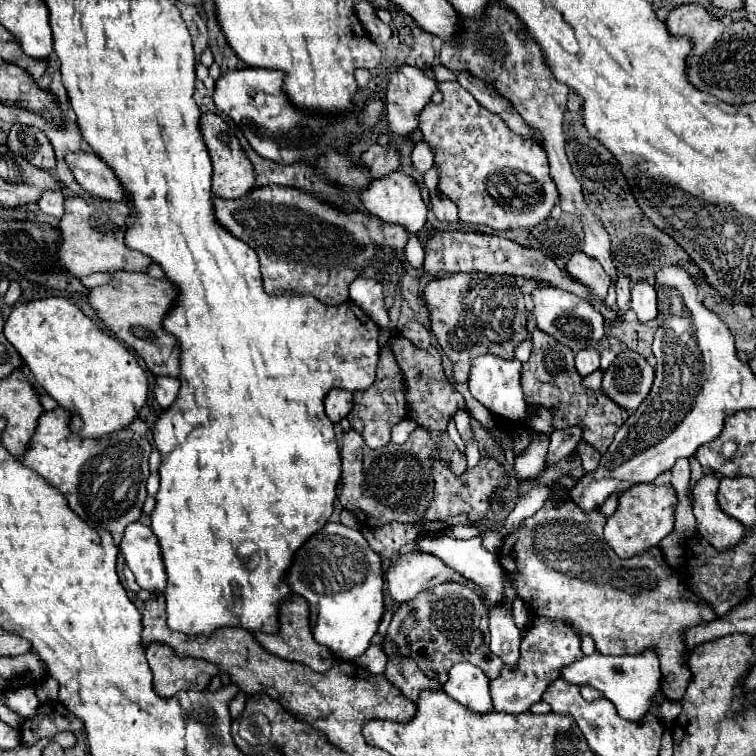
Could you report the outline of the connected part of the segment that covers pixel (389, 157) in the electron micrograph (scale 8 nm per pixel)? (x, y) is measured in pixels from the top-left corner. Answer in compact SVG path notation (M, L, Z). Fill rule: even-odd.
M374 144L362 154L362 158L356 162L356 166L368 168L370 178L376 180L376 178L382 178L390 172L396 172L400 168L400 158L398 158L398 152L392 148L392 144L388 148L382 148L380 144Z

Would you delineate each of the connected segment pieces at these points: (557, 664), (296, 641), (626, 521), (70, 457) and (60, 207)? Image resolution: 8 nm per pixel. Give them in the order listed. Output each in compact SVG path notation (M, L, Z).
M534 616L530 626L526 628L520 644L520 660L516 666L504 666L500 676L490 682L492 690L492 700L494 700L494 710L498 712L528 712L532 704L542 700L544 690L560 678L560 670L576 660L580 660L584 654L580 650L580 638L568 630L560 620L554 618L544 618L544 616Z
M292 596L288 602L282 604L282 614L280 614L280 630L276 634L262 634L262 632L256 632L256 640L272 654L284 658L284 660L290 660L290 662L300 662L300 664L306 664L310 666L312 670L316 672L324 672L324 670L330 670L332 664L336 662L336 656L320 646L312 632L310 632L310 606L304 598L300 596Z
M632 486L618 498L616 512L608 518L604 526L604 540L620 558L632 558L658 546L664 536L668 536L674 528L674 508L678 498L672 486Z
M60 406L52 412L44 412L28 450L18 460L60 488L70 508L88 526L110 530L114 542L120 544L126 526L138 522L146 500L146 480L150 474L148 456L152 452L148 424L142 418L134 418L132 424L110 436L80 438L70 430L70 418L72 414Z
M56 190L44 192L40 202L38 202L38 206L40 206L42 212L46 212L48 216L54 216L58 220L64 216L64 196L56 194Z

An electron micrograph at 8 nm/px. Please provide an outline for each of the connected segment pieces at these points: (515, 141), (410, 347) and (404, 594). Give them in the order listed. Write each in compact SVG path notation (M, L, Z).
M442 82L438 88L444 94L444 100L442 104L428 104L422 110L418 130L434 154L434 168L440 176L438 190L458 206L460 222L480 224L492 230L508 230L530 228L546 220L558 200L558 190L550 178L544 148L536 146L536 142L520 138L518 134L512 134L512 130L508 130L508 126L504 126L496 114L484 110L458 82Z
M398 336L396 340L390 340L390 350L398 358L398 362L410 362L410 366L402 366L402 376L404 376L406 392L410 392L410 394L406 394L408 418L412 418L424 430L428 430L432 442L438 446L440 440L442 440L442 436L446 434L448 422L454 418L454 414L458 410L466 410L468 412L468 406L464 402L464 396L458 394L452 388L452 384L448 382L448 378L444 376L444 370L440 366L442 356L440 356L440 352L434 346L428 346L424 350L424 348L414 346L408 338Z
M424 552L400 555L388 570L388 592L394 602L406 604L416 598L422 590L432 590L444 582L458 582L482 596L480 586L468 582L454 568L444 564L440 558Z

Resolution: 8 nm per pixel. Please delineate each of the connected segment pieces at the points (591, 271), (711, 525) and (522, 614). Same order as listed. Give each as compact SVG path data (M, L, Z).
M576 252L568 260L566 270L568 270L568 274L572 274L572 278L580 278L580 282L584 282L586 286L592 286L596 300L606 298L612 278L604 272L600 262L596 262L594 258L588 258L584 252Z
M704 474L692 488L692 504L696 516L696 530L716 548L734 546L744 532L744 526L732 516L724 514L718 506L718 476Z
M518 598L518 600L516 600L514 618L516 618L516 626L520 626L520 630L524 630L524 628L526 628L526 624L528 624L528 614L530 614L528 604L526 604L522 598Z

